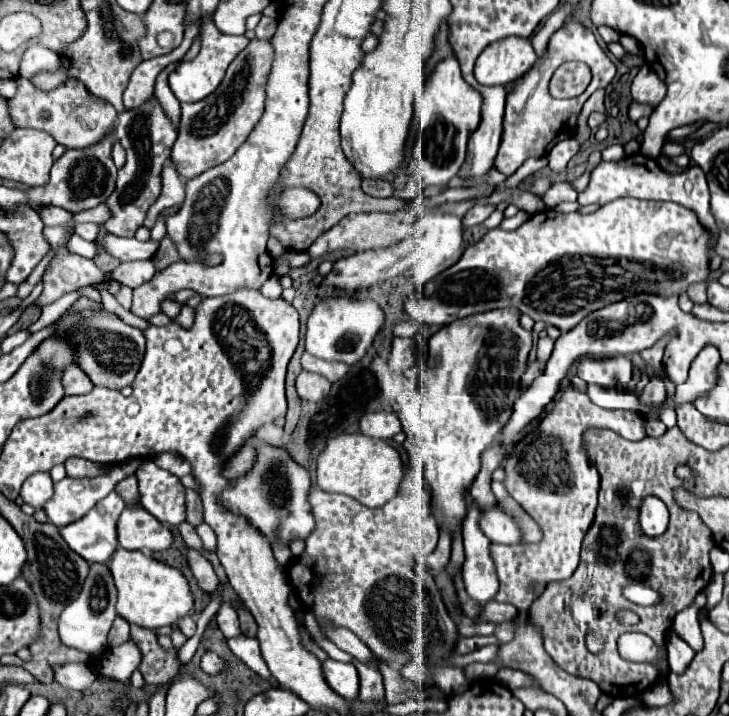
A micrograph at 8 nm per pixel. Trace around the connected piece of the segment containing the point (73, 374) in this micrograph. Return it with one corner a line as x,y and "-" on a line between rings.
73,365
73,367
65,369
63,387
65,387
65,395
85,395
85,393
93,391
95,385
91,383
91,379
85,375
83,369

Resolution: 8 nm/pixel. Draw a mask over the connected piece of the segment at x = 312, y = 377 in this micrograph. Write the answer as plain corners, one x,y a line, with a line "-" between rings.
301,371
297,377
297,393
303,401
321,401
323,397
327,397
331,391
331,383
317,375
317,373
307,373

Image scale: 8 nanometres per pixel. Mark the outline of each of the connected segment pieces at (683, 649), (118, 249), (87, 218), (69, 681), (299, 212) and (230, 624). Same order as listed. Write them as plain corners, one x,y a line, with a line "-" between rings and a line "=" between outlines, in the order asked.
669,631
667,635
667,653
669,653
669,669
675,673
685,671
685,667
691,663
691,659
695,657
695,651
673,631
=
105,233
101,239
101,247
105,253
113,255
119,261
137,261
137,259
151,259
157,253
157,243
137,241
135,237
117,237
113,233
=
99,205
91,211
83,211
75,215
75,221
79,223
103,223
109,217
109,211
105,211
105,205
=
69,663
69,665
61,665
55,671
55,681
69,689
69,691
85,691
93,685
93,681
97,679
97,671
89,665
79,665
79,663
=
285,189
279,207
285,213
285,217
297,219
311,215
311,211
319,207
319,199
307,189
=
227,603
221,605
221,609
217,613
217,623
219,623
221,633
225,633
225,635
237,635
237,633
241,633
239,631
239,617
237,617
237,613
235,613
233,607
227,607

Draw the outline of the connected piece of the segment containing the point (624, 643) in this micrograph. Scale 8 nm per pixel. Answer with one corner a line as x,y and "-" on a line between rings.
625,633
619,639
619,653
623,659
637,663
659,663
659,673
667,674
668,662
659,647
651,643
651,639
643,633

